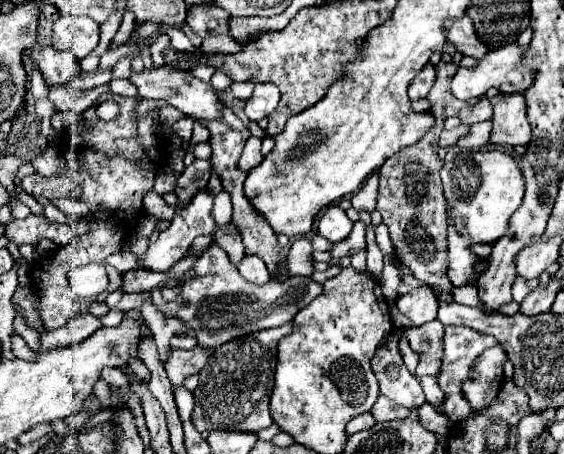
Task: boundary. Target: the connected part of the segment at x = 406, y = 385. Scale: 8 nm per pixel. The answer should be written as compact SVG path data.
M394 335L384 339L370 359L372 371L380 383L380 393L402 407L420 407L424 403L424 391L420 381L406 369L396 343L398 339Z

